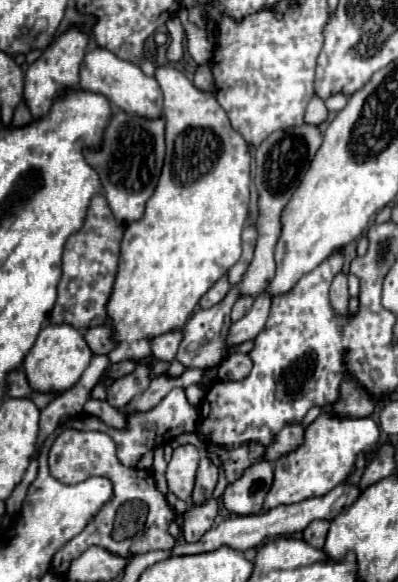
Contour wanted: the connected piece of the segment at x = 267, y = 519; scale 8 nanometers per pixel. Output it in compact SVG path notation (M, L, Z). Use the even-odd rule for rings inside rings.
M342 483L338 487L334 487L330 493L322 495L322 497L312 497L312 499L304 499L302 503L294 503L294 505L278 505L270 511L266 511L264 515L244 515L244 517L228 517L224 519L216 529L212 527L198 543L180 543L172 549L172 557L174 555L196 555L196 553L210 553L210 551L216 551L224 545L236 549L236 551L246 551L250 547L256 547L260 545L266 537L274 537L274 535L296 535L296 533L302 533L306 529L306 525L314 519L334 519L344 507L348 507L350 503L354 503L360 495L360 487L358 485L348 485L348 483ZM344 491L348 493L346 501L342 503L342 507L336 507L336 501L340 495L344 495Z

